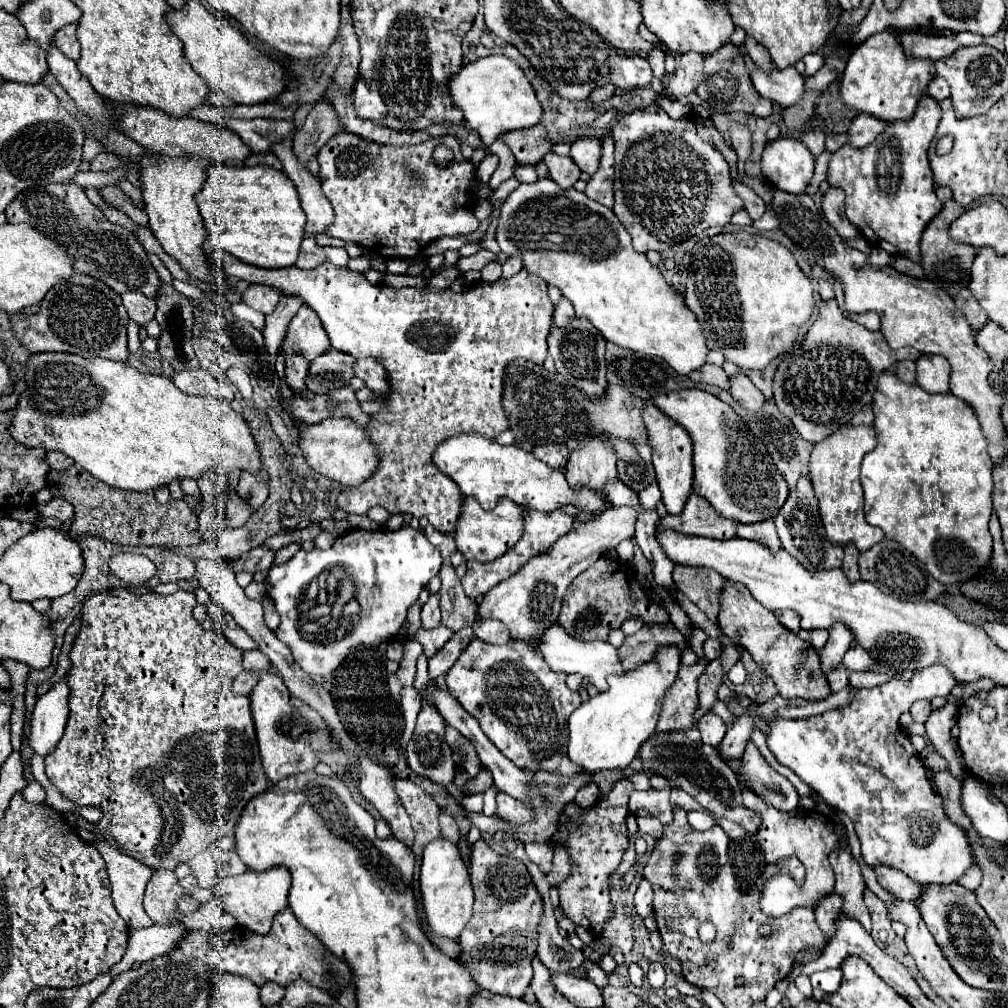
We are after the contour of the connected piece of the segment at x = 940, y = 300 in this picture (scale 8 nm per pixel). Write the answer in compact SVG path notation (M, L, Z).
M775 190L773 194L773 200L769 204L775 212L775 216L779 218L779 230L783 234L787 234L791 238L793 244L801 246L803 252L815 260L815 266L819 266L817 262L821 260L821 270L827 278L831 280L837 280L841 282L843 286L843 292L845 292L845 306L851 314L861 314L861 312L867 312L867 310L873 310L879 314L881 318L881 332L885 336L885 340L889 342L891 348L905 348L905 346L911 346L915 350L919 350L921 354L941 354L949 360L951 364L951 394L969 402L969 406L973 406L975 414L977 414L977 420L983 428L983 434L987 436L989 440L989 454L991 458L997 462L999 458L1007 456L1005 448L1003 448L1003 440L1007 436L1003 424L1001 424L1001 418L999 418L999 410L1005 402L1005 398L1001 394L995 394L993 388L989 386L987 382L987 376L991 372L991 362L987 358L987 354L983 350L979 350L975 346L975 332L969 328L967 320L963 318L963 314L955 308L953 300L943 294L943 290L939 290L931 280L927 278L915 278L915 276L907 276L907 274L901 274L897 272L893 266L873 266L869 264L869 256L847 246L843 242L843 238L837 234L837 230L833 230L827 220L823 218L823 214L819 212L819 208L815 206L813 198L807 196L807 194L787 194L787 192L781 192L781 190Z

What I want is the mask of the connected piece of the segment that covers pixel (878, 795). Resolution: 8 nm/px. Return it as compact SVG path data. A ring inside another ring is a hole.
M935 664L935 666L929 666L927 670L919 670L909 682L899 680L899 678L891 678L889 682L885 682L885 684L881 684L881 686L875 686L875 688L869 688L869 690L867 690L867 688L861 688L861 690L855 694L853 702L851 702L849 706L841 708L841 710L831 710L831 712L827 712L827 714L811 716L811 718L801 718L801 720L789 720L789 718L777 718L777 720L775 720L775 718L771 718L771 722L767 722L767 746L769 746L769 750L773 752L773 756L777 758L777 762L783 764L783 766L787 766L787 768L791 768L791 770L793 770L807 786L811 786L827 804L831 804L831 806L837 808L837 810L843 810L843 812L853 820L855 832L857 832L859 842L861 842L861 854L863 854L863 860L867 862L867 866L875 868L875 866L885 864L885 866L891 866L891 868L899 868L899 870L905 872L911 880L921 882L921 884L951 884L951 882L957 882L957 880L965 874L965 870L975 862L975 858L973 858L973 854L971 854L971 844L969 844L969 838L967 838L965 830L963 830L959 824L955 824L955 822L951 822L951 820L947 818L947 814L945 814L945 810L943 810L943 800L941 800L939 794L931 788L931 782L929 782L929 778L927 778L927 770L925 770L925 766L923 766L919 754L917 754L915 748L911 746L911 740L909 740L909 736L903 732L903 728L899 728L899 716L901 716L903 712L907 712L907 710L911 708L911 704L917 702L917 700L931 700L931 698L935 698L935 696L947 696L947 694L953 690L955 684L957 684L957 682L955 682L955 678L951 678L951 672L949 672L945 666Z

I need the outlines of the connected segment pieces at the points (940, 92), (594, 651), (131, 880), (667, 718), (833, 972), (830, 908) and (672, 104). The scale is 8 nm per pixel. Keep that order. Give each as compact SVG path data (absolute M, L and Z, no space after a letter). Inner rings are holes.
M935 76L927 86L927 94L933 96L937 102L941 102L941 100L945 100L949 96L949 84L943 78Z
M557 624L541 634L539 650L541 650L545 662L551 666L551 670L563 672L563 674L581 674L583 678L589 678L589 682L599 692L607 690L607 676L611 676L611 674L625 674L625 670L623 670L623 666L619 662L617 650L609 642L599 642L599 640L595 640L595 642L581 642L581 640L569 638L569 634L565 634L563 628L559 628Z
M101 840L101 842L93 842L93 846L99 850L99 854L103 856L103 860L107 862L107 872L109 872L109 882L111 882L111 888L113 888L113 902L115 902L115 908L119 912L119 916L127 922L127 926L131 930L139 930L139 928L149 928L153 922L151 918L147 918L145 910L143 910L143 894L145 894L145 884L149 882L153 870L143 866L139 860L123 854L121 850L113 848L107 840Z
M699 658L693 666L679 666L675 682L663 696L663 706L657 722L657 730L673 732L695 726L693 712L697 708L697 678L705 670L709 660Z
M831 968L831 970L815 972L815 974L811 974L811 984L813 984L813 988L831 994L841 984L841 970L839 968Z
M827 894L823 896L817 906L815 906L815 918L817 918L817 924L819 928L823 930L823 934L827 936L827 940L833 936L833 922L837 920L839 912L843 908L843 898L839 894Z
M661 98L659 100L659 104L671 114L671 118L683 118L683 116L687 116L689 114L689 106L683 106L683 104L679 104L677 100L665 100L665 98Z

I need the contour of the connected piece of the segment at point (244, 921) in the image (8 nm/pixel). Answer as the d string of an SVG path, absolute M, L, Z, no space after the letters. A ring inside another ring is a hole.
M275 866L271 870L265 870L263 874L245 870L239 876L223 878L217 888L217 894L221 896L225 910L237 920L239 926L243 926L247 930L255 930L259 934L267 934L271 930L273 916L287 908L287 892L291 888L291 874L287 876L287 872L289 870L283 866ZM287 878L289 878L289 882L287 882Z

